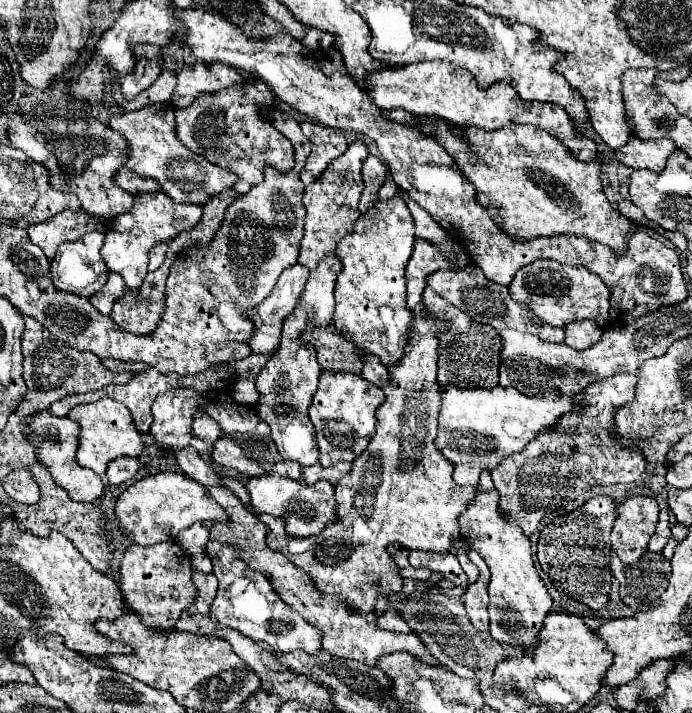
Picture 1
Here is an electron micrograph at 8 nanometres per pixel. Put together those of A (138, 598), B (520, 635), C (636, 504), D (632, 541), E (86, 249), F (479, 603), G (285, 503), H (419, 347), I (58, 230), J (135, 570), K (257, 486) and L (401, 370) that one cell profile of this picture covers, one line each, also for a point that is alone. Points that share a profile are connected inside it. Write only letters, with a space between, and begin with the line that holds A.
A J
B
C D
E
F
G K
H L
I

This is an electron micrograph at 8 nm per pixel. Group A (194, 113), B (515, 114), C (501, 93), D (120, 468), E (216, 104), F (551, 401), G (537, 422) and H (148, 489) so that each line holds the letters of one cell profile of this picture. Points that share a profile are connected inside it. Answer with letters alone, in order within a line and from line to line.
A E
B C
D
F G
H

